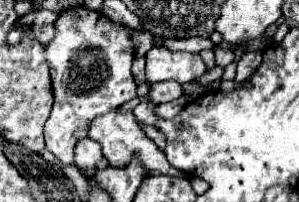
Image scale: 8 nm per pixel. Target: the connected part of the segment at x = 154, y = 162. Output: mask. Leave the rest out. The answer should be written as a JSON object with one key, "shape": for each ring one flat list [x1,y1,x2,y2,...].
{"shape":[[111,109,109,113,95,117,93,123,91,123,91,129,89,129,89,139,101,143,105,159,115,167,127,165,129,159,139,157,149,171,159,171,163,175,183,175,175,167,169,167,169,163,165,159,165,153,161,149,157,149,155,143,145,135,145,131,139,127,139,123,137,123,137,119,131,111,125,113,121,109]]}

